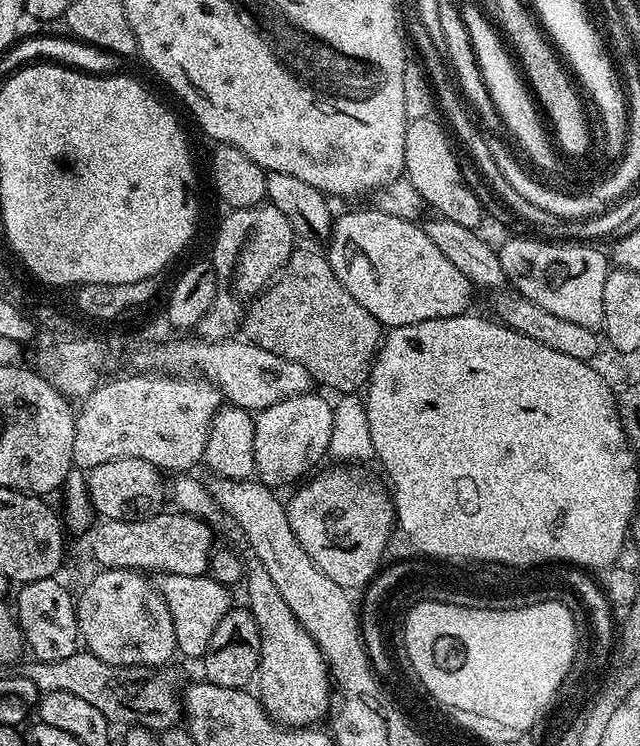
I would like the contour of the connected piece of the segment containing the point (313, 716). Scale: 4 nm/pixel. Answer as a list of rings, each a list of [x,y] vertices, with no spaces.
[[[255,558],[249,559],[246,564],[246,585],[248,584],[248,601],[246,607],[254,614],[254,622],[258,622],[260,631],[260,670],[258,673],[258,699],[267,710],[269,716],[277,724],[285,725],[289,728],[306,728],[319,725],[320,719],[327,717],[330,712],[330,705],[334,700],[334,684],[330,679],[330,669],[324,656],[320,652],[320,647],[314,642],[314,638],[294,618],[290,606],[278,594],[276,584],[270,582],[266,574],[266,566],[258,562]]]

